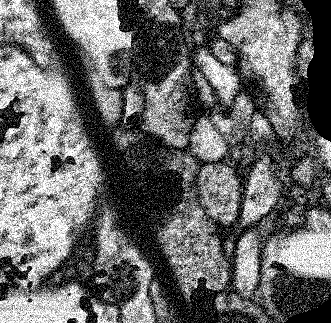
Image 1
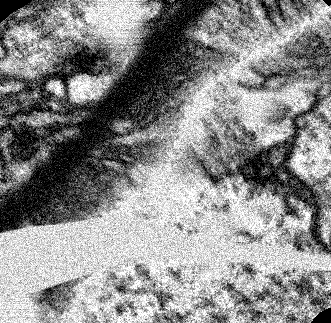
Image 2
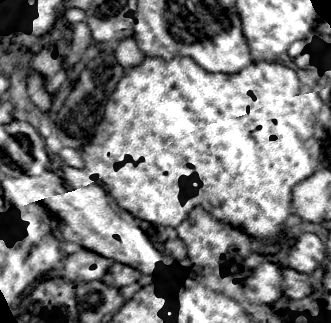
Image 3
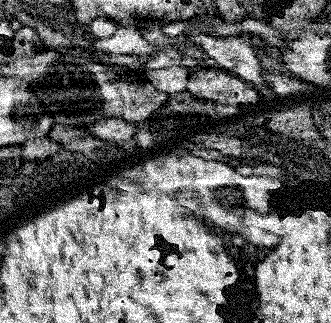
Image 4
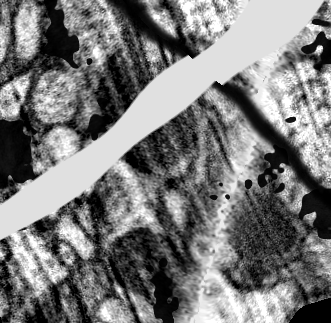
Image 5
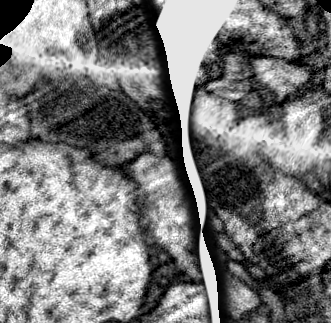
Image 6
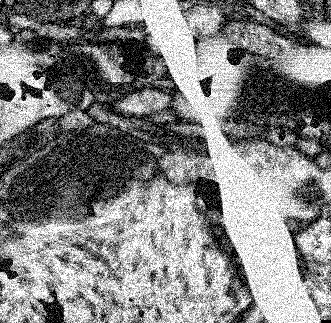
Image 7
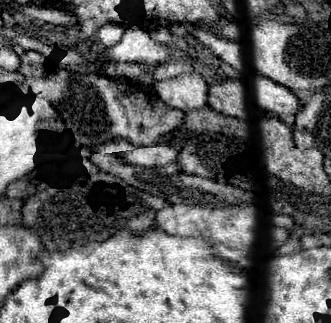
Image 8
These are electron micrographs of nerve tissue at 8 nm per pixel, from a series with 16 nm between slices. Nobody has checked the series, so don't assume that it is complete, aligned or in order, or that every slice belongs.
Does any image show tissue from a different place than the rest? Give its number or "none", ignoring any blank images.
3

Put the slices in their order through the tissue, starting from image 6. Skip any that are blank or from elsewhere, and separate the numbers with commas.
6, 5, 1, 4, 8, 7, 2

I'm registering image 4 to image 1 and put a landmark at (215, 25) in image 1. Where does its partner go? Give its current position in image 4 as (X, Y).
(74, 21)

